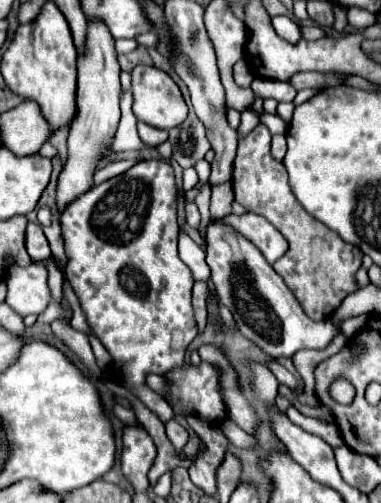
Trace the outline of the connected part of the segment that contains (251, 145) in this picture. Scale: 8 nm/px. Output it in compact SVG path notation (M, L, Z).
M265 124L239 138L231 180L235 200L253 214L267 218L279 232L287 232L289 250L273 264L273 270L285 280L309 318L325 320L339 308L343 298L359 289L355 276L362 266L363 252L305 212L291 192L285 166L269 154L269 148L271 134Z

